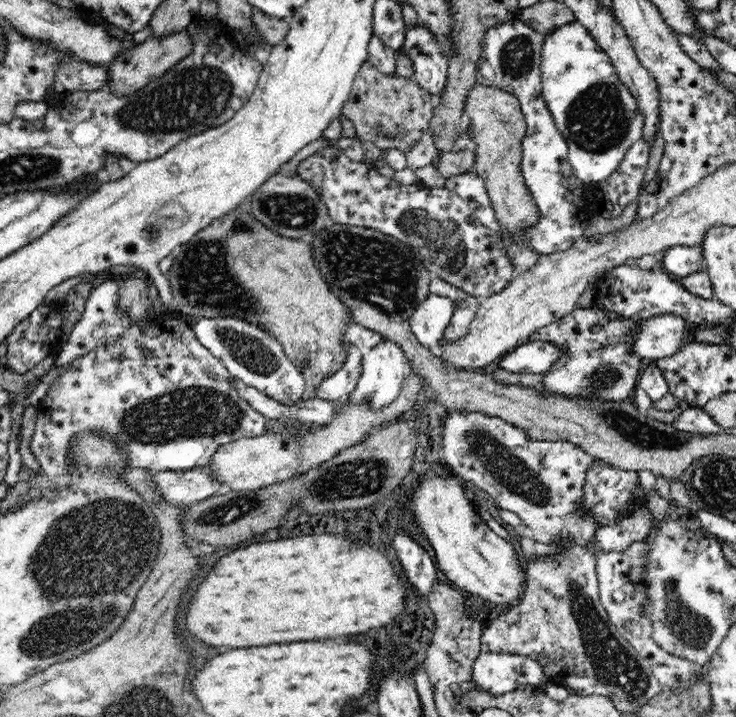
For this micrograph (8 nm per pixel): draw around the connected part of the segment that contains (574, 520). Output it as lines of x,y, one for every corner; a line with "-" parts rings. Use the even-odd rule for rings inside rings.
469,410
448,413
450,416
444,426
444,458
452,466
454,476
464,478
490,494
500,509
516,513
527,526
531,538
539,543
552,547
560,542
570,543
570,546
588,546
596,542
598,528
604,526
597,524
597,517
582,505
586,472
590,470
590,464
594,464
593,456
574,443
532,440
526,431
498,417

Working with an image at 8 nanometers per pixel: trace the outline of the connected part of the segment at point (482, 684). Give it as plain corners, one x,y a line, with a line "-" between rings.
484,651
474,661
472,680
480,690
496,697
515,691
520,685
538,687
548,682
536,659
522,654

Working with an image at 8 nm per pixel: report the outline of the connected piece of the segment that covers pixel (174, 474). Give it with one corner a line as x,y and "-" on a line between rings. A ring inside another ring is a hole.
208,465
196,466
190,470
155,471
153,480
170,505
193,505
225,491
224,484
213,478

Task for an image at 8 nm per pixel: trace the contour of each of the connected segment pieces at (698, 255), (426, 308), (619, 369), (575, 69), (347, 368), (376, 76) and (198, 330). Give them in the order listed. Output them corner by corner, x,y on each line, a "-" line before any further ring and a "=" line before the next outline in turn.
673,246
659,256
662,268
676,279
685,277
690,273
706,270
704,254
701,247
=
434,294
418,304
409,323
414,336
424,348
434,349
443,337
454,311
455,306
450,299
=
598,304
591,308
574,308
566,316
555,320
552,324
539,328
530,335
529,341
542,340
557,344
560,348
566,348
566,356
560,356
560,362
556,362
546,374
544,374
541,388
548,392
561,393
562,396
593,397
598,400
625,401
632,396
634,388
638,386
638,376
644,370
648,362
640,359
632,349
632,342
638,330
641,320
618,317
616,320
608,318
608,311
=
576,21
562,28
553,28
544,35
542,44
542,64
540,64
542,97
562,138
568,147
567,159
573,173
586,185
594,185
606,180
620,166
629,148
642,139
644,115
634,102
630,89
619,80
611,58
601,49
597,40
=
346,342
345,351
346,353
350,352
350,356
346,356
346,361
338,369
338,372
320,380
314,397
320,397
328,401
338,401
355,389
362,372
363,357
360,350
352,342
=
364,62
356,75
350,96
342,107
341,114
355,126
355,137
361,142
370,141
379,147
397,148
407,156
412,170
432,163
437,156
434,139
429,130
436,103
426,89
412,78
382,73
370,62
=
234,317
201,318
194,324
193,331
198,342
208,348
236,380
254,387
284,406
305,398
305,377
301,369
287,358
280,342
262,327

